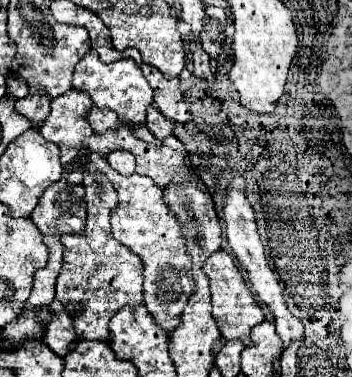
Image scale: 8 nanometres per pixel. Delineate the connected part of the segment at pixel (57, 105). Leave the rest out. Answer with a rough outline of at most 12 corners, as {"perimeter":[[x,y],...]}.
{"perimeter":[[72,89],[52,99],[38,129],[60,147],[64,173],[84,167],[94,133],[92,99]]}

